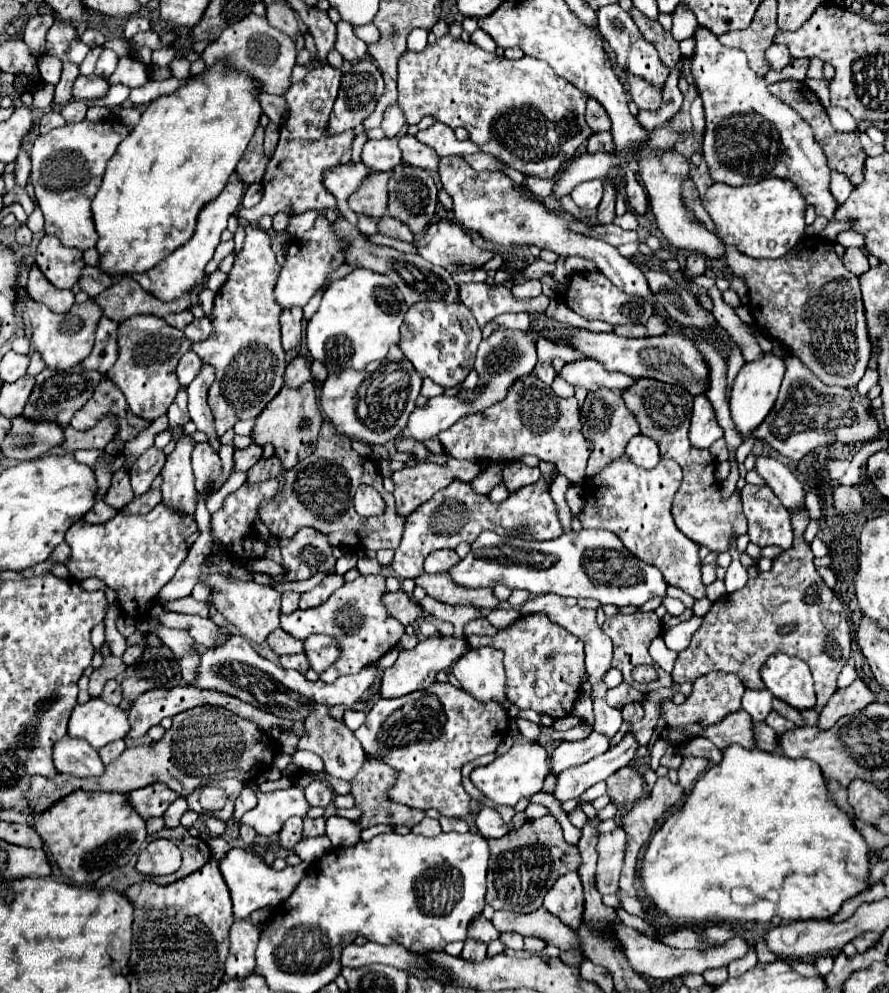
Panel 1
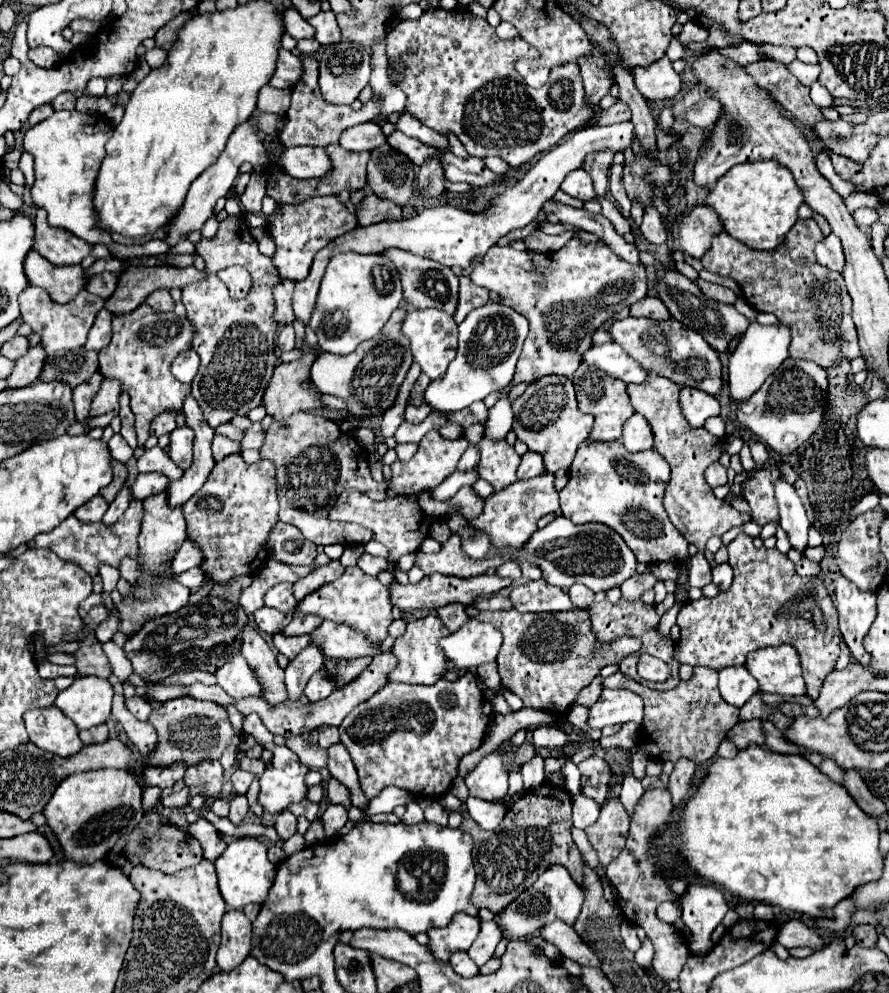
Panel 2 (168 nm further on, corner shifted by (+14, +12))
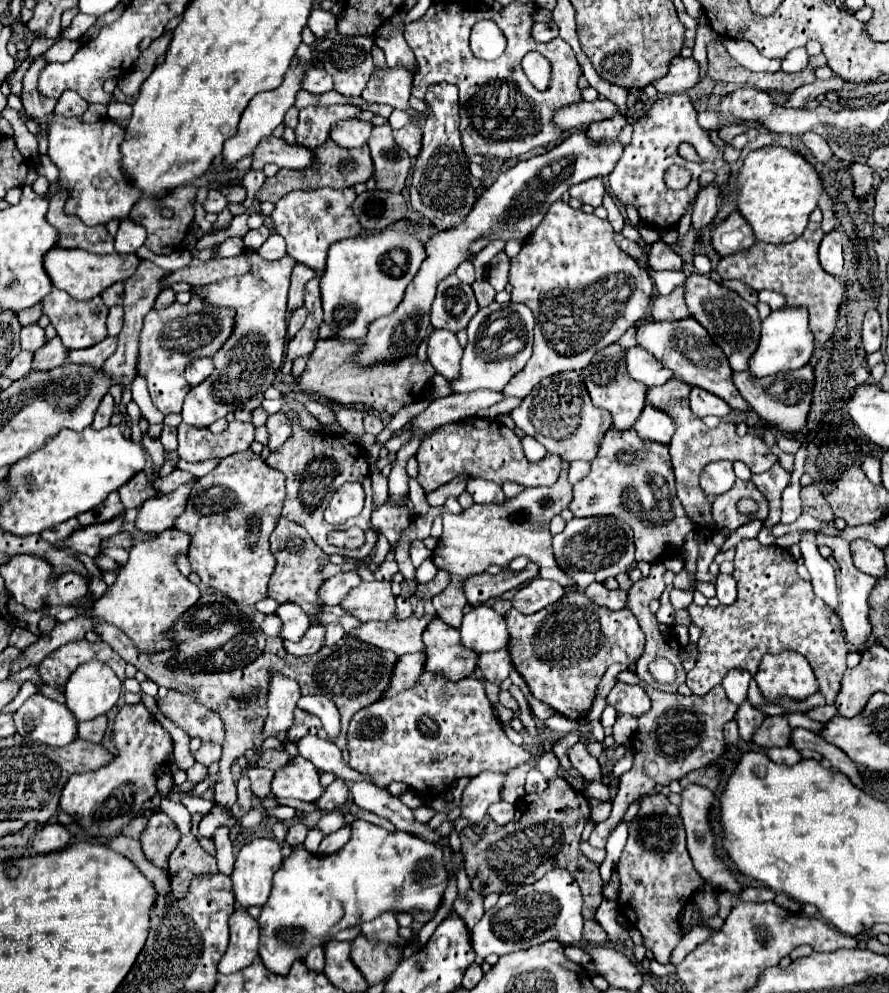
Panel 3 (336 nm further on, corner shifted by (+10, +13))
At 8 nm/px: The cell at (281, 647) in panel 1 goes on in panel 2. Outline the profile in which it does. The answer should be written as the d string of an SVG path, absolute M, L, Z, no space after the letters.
M296 615L296 617L292 619L292 623L280 631L280 635L284 635L284 637L308 635L308 633L312 633L320 623L322 623L320 617L314 617L314 615Z

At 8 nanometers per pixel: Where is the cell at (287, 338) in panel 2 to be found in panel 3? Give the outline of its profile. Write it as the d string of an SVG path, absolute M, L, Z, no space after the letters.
M298 308L294 314L292 314L292 318L290 318L290 324L288 324L288 336L290 338L294 338L294 334L302 328L302 324L304 324L304 320L306 320L306 308Z

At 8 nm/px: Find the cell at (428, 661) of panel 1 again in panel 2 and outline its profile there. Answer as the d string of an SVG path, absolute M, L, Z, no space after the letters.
M436 613L426 615L424 619L416 619L408 623L408 629L402 637L398 637L390 649L394 657L398 657L396 667L388 673L388 681L402 681L402 683L422 683L422 685L434 685L442 673L446 671L446 657L440 649L438 641L442 637L450 635L446 625Z

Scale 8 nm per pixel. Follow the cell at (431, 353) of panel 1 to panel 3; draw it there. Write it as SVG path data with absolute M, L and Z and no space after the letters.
M432 330L428 340L428 360L442 374L446 380L460 378L460 358L462 346L458 344L456 336L448 330Z

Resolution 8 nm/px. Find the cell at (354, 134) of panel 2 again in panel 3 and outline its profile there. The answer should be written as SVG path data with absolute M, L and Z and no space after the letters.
M352 118L352 120L344 120L340 124L334 124L330 138L342 148L360 148L370 138L370 132L372 132L370 122Z

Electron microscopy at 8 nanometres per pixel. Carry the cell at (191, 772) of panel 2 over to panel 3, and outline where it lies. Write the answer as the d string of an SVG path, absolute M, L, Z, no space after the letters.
M202 744L194 752L194 758L196 758L196 762L202 762L204 766L210 766L212 762L220 760L220 750L222 750L220 744Z

